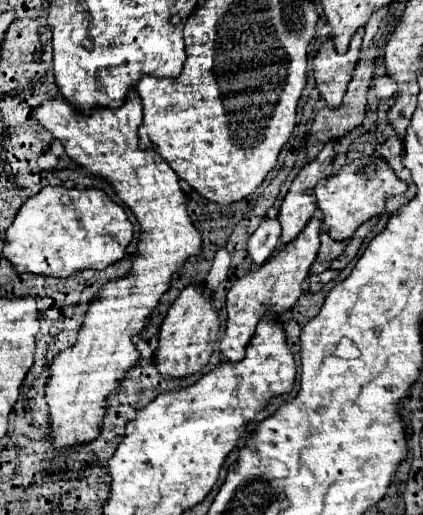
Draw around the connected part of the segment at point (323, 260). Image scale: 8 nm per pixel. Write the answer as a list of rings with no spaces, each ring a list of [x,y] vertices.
[[[322,232],[320,234],[320,252],[318,252],[318,258],[316,258],[316,262],[312,264],[312,268],[310,268],[310,274],[320,274],[320,272],[324,272],[324,270],[328,270],[330,268],[330,262],[334,260],[334,258],[338,258],[342,252],[344,252],[344,248],[346,248],[346,244],[348,242],[336,242],[336,240],[332,240],[330,236],[328,236],[328,232]]]

